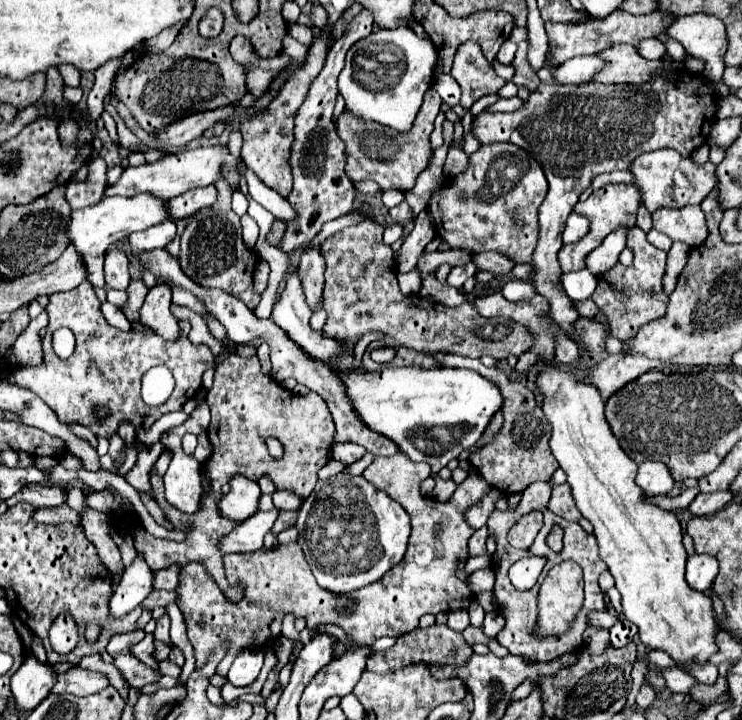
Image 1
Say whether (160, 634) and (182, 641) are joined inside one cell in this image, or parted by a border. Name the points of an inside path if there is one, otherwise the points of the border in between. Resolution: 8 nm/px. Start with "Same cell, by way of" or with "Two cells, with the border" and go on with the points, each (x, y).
Two cells, with the border (158, 620), (160, 619), (160, 617), (163, 617), (166, 614), (169, 615), (169, 618), (171, 619), (170, 637), (173, 646)

